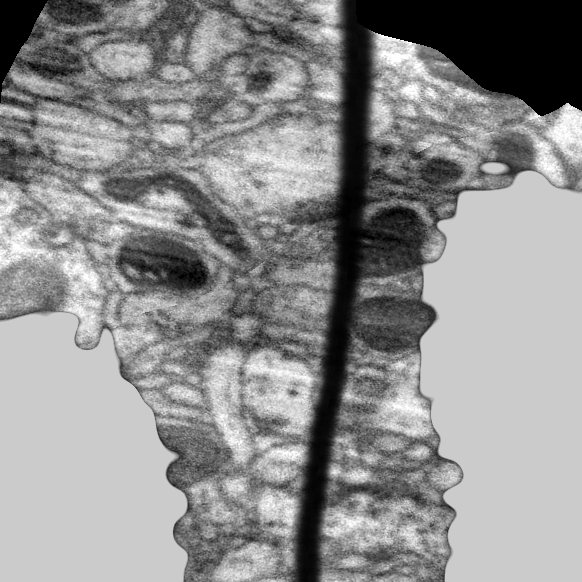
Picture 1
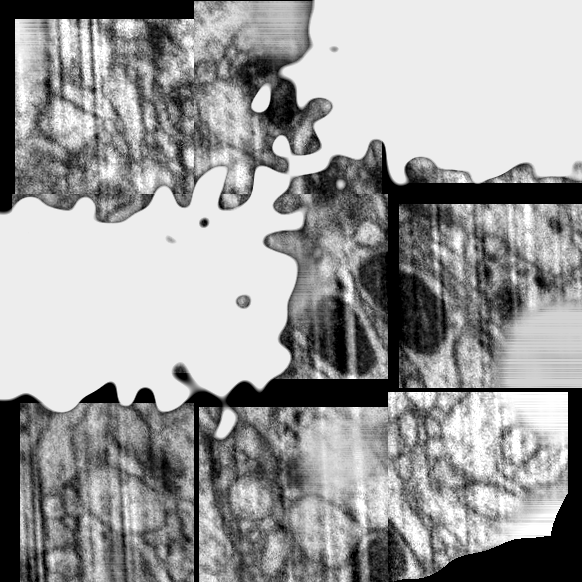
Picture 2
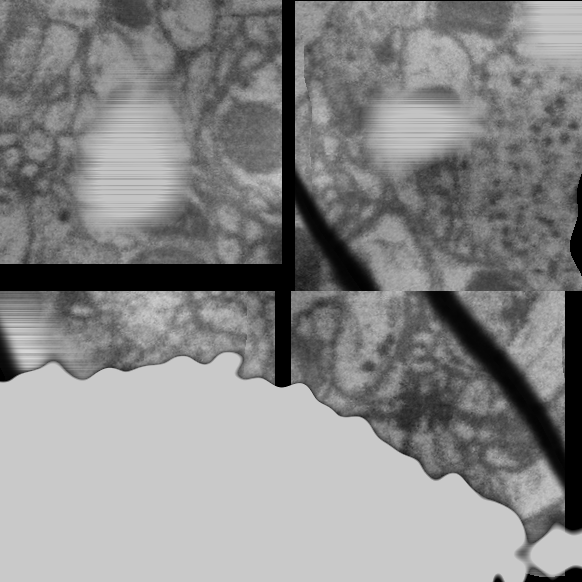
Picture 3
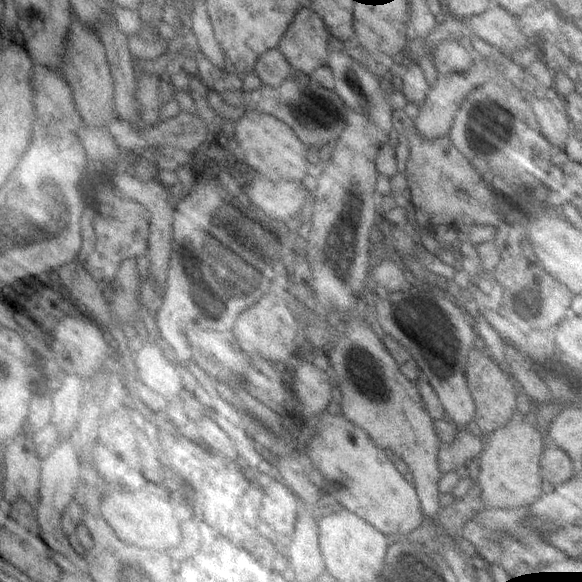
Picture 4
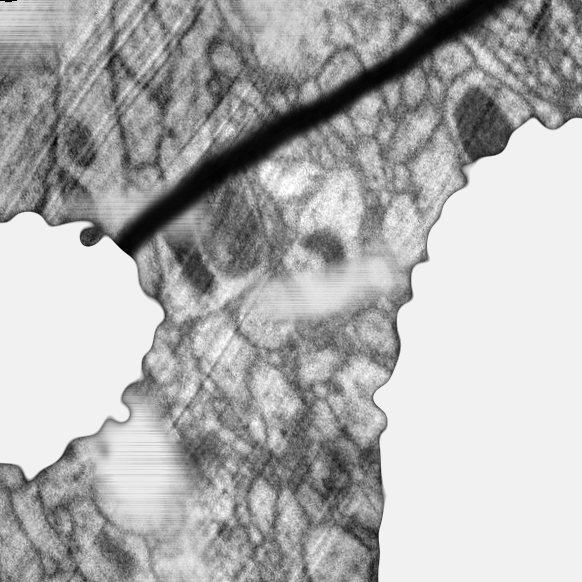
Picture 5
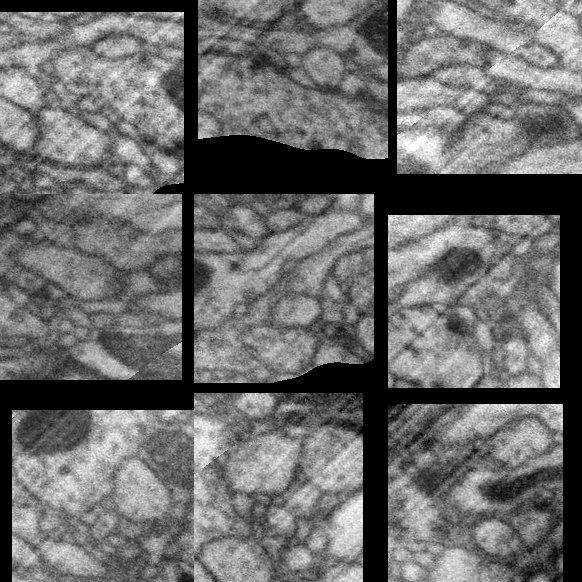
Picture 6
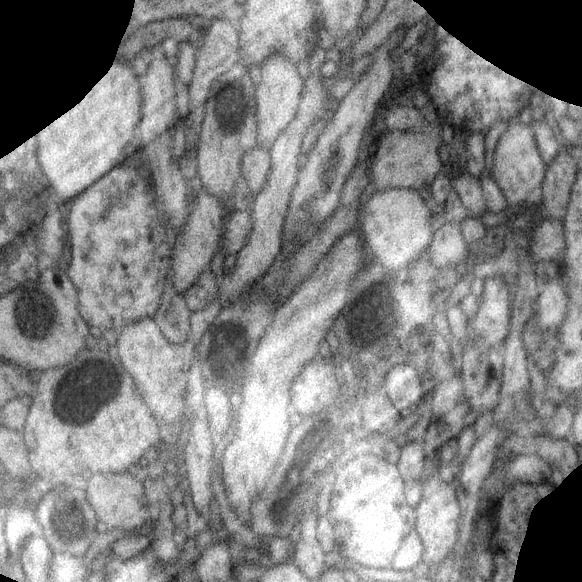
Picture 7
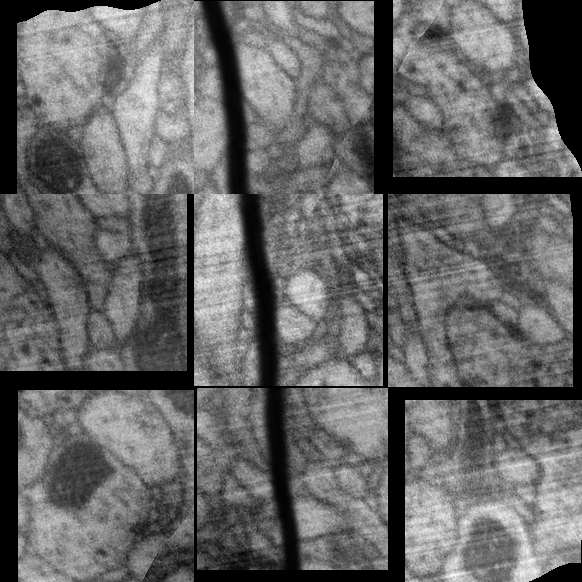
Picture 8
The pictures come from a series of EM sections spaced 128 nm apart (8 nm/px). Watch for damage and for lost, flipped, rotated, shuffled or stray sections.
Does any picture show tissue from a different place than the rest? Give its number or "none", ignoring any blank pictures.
3

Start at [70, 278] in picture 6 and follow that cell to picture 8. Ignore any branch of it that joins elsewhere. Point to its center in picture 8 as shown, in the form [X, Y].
[105, 149]

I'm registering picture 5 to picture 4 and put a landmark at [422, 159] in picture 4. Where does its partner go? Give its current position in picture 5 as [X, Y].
[419, 151]

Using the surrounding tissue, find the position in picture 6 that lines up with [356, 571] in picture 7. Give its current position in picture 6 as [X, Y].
[491, 360]

